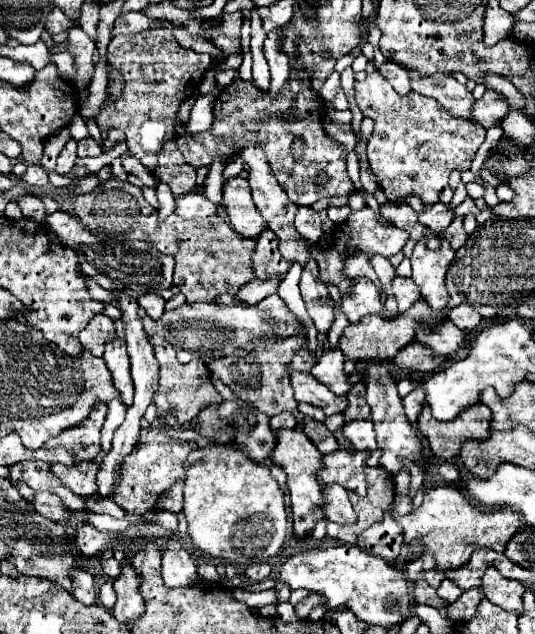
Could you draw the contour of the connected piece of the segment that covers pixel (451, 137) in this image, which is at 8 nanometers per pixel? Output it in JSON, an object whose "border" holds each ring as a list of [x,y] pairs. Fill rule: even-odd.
{"border":[[[372,73],[364,81],[356,81],[354,91],[356,91],[356,105],[360,107],[360,111],[366,117],[374,119],[374,123],[376,123],[374,133],[368,141],[368,163],[370,163],[372,173],[376,175],[378,185],[382,187],[382,191],[386,193],[390,203],[394,203],[396,199],[406,197],[406,195],[418,195],[424,205],[438,203],[440,191],[448,185],[450,171],[452,169],[460,169],[460,171],[470,169],[470,163],[472,163],[478,147],[484,143],[484,135],[486,135],[484,127],[480,127],[472,121],[452,117],[448,111],[444,111],[444,107],[436,99],[418,95],[416,91],[410,91],[404,97],[398,95],[380,73]]]}

